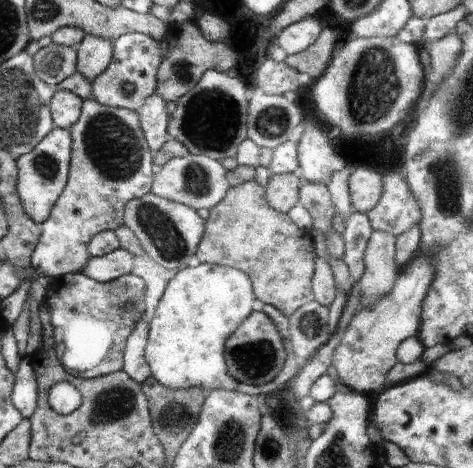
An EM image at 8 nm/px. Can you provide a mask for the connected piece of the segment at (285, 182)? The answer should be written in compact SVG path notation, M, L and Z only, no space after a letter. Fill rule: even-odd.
M299 173L272 175L264 190L268 204L272 204L278 212L288 212L299 203L302 183Z

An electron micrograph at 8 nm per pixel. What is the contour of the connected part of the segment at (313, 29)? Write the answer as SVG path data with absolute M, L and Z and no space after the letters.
M314 15L309 16L282 30L275 43L284 50L285 54L296 54L316 42L321 30L322 27L318 24L317 18Z

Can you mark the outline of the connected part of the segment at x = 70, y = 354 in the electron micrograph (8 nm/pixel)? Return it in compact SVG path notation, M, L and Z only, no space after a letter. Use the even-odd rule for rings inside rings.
M83 273L53 279L43 302L54 328L59 359L69 373L91 379L123 370L127 340L146 310L144 289L142 277L131 274L105 283Z

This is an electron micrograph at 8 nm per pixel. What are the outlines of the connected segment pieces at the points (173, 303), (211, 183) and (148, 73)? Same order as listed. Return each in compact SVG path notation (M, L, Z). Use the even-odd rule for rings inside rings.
M214 264L190 265L180 270L168 282L164 294L154 310L150 320L150 330L145 348L146 362L151 368L151 375L161 385L172 390L186 390L206 386L206 388L230 388L246 394L275 393L284 384L289 384L301 369L292 346L286 348L286 360L282 370L274 380L262 386L240 384L228 376L224 360L224 344L228 336L246 320L252 312L252 284L250 278L234 268L214 266Z
M188 153L186 156L168 160L164 166L156 168L151 193L160 196L160 198L168 198L172 202L180 202L180 204L190 206L194 210L200 208L210 210L230 190L231 184L227 180L226 174L228 172L224 166L215 158Z
M130 33L119 36L113 44L115 56L110 66L91 82L93 99L109 107L137 111L156 92L157 72L163 57L160 42L142 33Z

